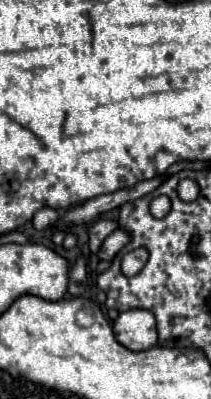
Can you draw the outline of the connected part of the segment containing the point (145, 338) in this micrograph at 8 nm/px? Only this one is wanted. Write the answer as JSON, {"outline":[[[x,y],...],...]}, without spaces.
{"outline":[[[131,309],[121,313],[113,323],[117,341],[131,351],[145,351],[157,345],[155,317],[145,309]]]}

